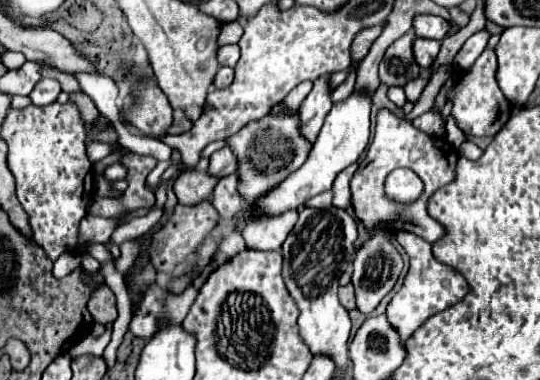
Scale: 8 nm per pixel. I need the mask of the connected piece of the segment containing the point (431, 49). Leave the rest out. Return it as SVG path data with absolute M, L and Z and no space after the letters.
M416 39L414 41L414 55L420 67L430 67L440 51L440 43L434 39Z

